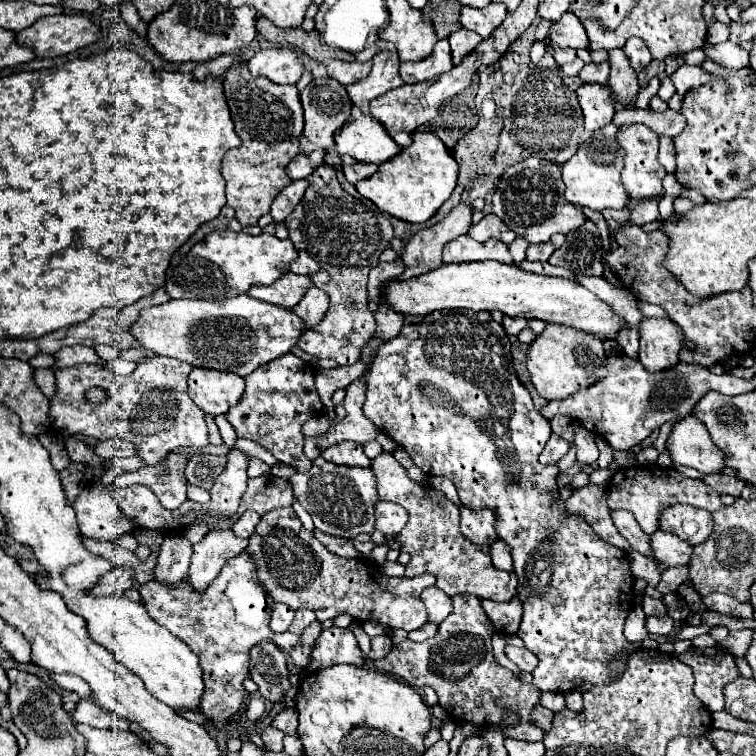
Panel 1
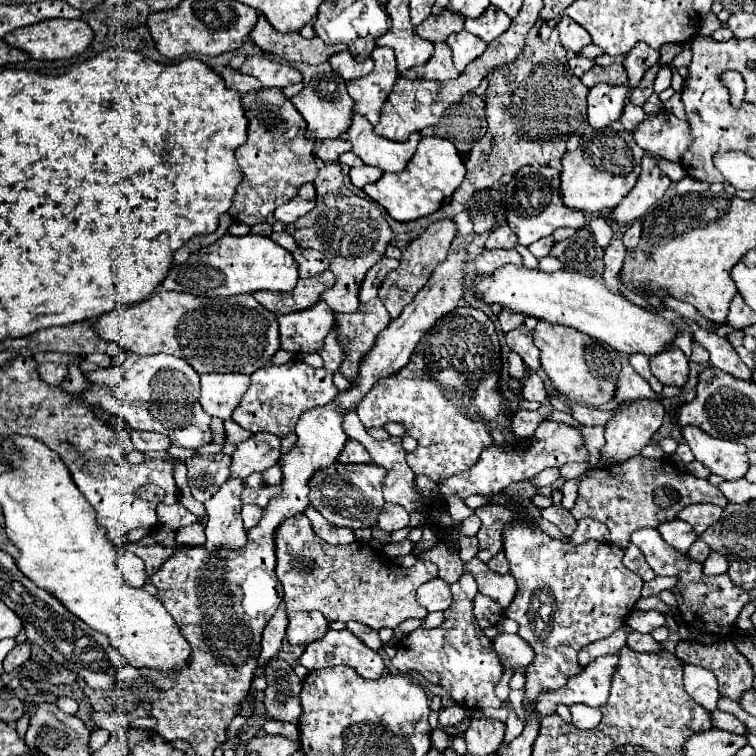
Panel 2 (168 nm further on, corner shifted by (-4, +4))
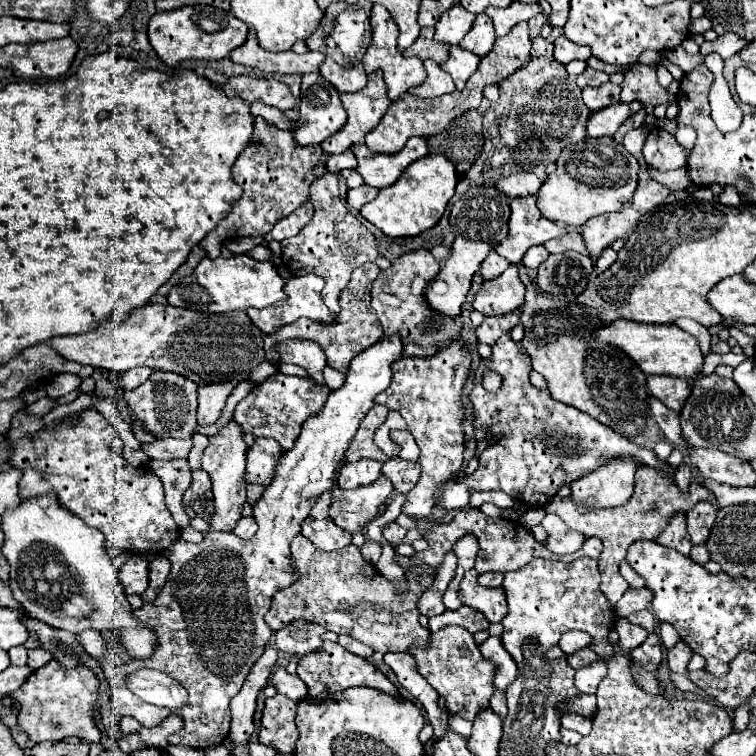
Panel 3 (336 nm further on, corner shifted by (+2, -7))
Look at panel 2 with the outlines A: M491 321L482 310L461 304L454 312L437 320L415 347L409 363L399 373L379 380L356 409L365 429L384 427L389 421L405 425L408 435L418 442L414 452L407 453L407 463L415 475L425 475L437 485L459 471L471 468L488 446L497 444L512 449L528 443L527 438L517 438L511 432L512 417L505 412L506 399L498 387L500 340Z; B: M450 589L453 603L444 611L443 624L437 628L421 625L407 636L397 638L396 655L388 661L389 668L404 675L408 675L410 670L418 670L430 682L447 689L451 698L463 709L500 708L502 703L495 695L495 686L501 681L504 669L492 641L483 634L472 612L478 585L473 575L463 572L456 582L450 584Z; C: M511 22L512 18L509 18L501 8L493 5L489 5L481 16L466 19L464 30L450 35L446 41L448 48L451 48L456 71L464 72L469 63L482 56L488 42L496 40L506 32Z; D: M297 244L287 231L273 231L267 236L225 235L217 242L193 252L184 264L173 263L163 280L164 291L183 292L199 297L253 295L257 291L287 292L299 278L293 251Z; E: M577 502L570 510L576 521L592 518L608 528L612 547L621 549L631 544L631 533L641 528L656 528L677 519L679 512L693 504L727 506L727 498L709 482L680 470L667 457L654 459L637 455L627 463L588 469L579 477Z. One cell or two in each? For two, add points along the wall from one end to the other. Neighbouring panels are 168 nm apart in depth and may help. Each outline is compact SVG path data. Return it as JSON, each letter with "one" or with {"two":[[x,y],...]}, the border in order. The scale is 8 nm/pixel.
{"A":"one","B":"one","C":{"two":[[464,30],[466,29],[487,43]]},"D":{"two":[[267,237],[270,237],[292,252]]},"E":"one"}

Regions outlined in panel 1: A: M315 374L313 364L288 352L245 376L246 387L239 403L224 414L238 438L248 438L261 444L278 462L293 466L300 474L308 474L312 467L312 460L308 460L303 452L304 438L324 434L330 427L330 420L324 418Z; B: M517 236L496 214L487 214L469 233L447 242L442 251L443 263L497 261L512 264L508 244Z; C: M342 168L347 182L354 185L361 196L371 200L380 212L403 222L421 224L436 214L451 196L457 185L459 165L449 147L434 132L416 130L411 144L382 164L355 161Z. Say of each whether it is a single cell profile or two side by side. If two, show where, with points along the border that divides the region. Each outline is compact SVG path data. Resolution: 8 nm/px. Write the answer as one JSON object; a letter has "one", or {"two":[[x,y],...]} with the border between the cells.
{"A":{"two":[[323,415],[314,415],[301,427],[302,432],[306,436]]},"B":{"two":[[468,235],[479,241],[496,237],[507,244]]},"C":{"two":[[378,165],[370,175],[360,179],[354,185]]}}

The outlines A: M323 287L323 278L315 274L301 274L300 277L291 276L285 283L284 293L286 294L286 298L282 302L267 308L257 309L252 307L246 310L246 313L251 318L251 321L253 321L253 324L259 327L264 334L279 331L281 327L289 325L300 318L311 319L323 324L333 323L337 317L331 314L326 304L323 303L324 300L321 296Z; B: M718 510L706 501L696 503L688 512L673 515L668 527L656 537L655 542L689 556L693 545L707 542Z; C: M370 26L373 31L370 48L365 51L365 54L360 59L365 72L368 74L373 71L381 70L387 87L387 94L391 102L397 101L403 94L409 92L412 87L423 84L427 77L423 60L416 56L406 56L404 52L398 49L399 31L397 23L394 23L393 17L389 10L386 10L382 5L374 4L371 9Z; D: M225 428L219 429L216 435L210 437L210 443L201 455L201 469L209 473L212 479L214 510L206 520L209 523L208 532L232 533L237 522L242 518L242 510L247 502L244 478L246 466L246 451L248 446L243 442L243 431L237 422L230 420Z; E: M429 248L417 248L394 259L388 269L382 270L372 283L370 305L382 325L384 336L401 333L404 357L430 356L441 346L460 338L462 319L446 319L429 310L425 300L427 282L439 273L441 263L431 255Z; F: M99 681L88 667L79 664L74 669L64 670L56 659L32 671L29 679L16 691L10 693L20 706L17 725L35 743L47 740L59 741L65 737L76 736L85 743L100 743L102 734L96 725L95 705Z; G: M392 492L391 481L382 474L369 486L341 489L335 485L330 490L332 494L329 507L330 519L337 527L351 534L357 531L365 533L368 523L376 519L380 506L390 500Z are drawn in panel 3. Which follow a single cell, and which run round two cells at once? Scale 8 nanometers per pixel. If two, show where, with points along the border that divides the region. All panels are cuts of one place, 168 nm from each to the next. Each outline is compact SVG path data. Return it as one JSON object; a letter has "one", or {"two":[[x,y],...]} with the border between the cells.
{"A":"one","B":{"two":[[686,513],[686,530],[693,544]]},"C":"one","D":"one","E":"one","F":"one","G":"one"}

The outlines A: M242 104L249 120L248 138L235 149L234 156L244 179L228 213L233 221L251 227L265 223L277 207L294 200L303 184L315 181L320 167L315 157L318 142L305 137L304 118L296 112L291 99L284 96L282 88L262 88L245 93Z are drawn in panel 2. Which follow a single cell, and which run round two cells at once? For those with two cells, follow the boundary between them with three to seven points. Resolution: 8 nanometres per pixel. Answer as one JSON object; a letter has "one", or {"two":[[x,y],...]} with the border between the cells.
{"A":"one"}

